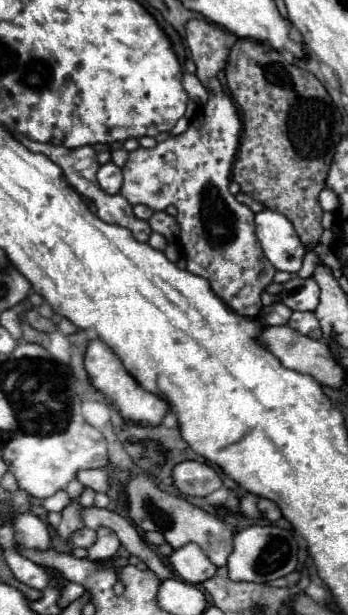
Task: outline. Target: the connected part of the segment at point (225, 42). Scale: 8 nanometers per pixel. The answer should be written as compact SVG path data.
M190 19L186 23L186 43L196 63L196 77L208 91L208 101L200 107L188 129L180 135L156 143L152 149L138 147L122 168L120 193L128 203L148 205L162 211L168 205L178 209L178 239L186 255L188 271L208 279L212 291L242 317L256 317L262 309L260 293L272 283L276 269L268 263L254 233L254 213L228 191L232 161L238 151L242 121L238 107L224 93L218 73L226 65L228 51L236 41L214 23Z

